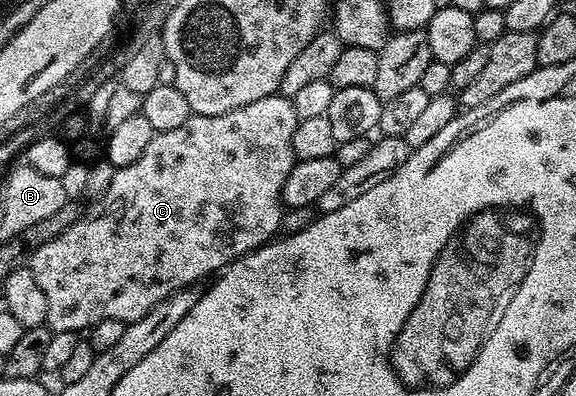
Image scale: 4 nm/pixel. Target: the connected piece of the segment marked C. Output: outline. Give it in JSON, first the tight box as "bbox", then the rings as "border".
{"bbox":[28,94,298,334],"border":[[[275,94],[268,98],[260,98],[260,102],[248,102],[248,106],[240,106],[236,110],[228,110],[224,114],[212,114],[211,116],[192,114],[188,118],[188,122],[184,122],[184,126],[180,126],[177,130],[155,132],[152,142],[148,142],[144,154],[140,154],[140,158],[136,158],[136,162],[132,162],[132,166],[124,166],[113,173],[114,177],[111,178],[106,193],[90,209],[87,207],[72,227],[33,249],[35,252],[28,260],[28,267],[32,270],[32,274],[36,274],[36,282],[40,286],[40,290],[44,290],[44,298],[48,301],[48,318],[45,327],[53,333],[76,332],[82,334],[96,322],[104,322],[104,318],[120,318],[127,322],[139,320],[144,318],[144,314],[148,314],[148,310],[152,310],[152,306],[156,306],[174,292],[197,285],[197,280],[202,280],[205,276],[213,277],[215,274],[221,273],[223,269],[246,255],[247,252],[253,252],[254,249],[269,244],[279,235],[284,224],[282,187],[296,163],[292,136],[296,134],[298,121],[293,99],[289,96]]]}

